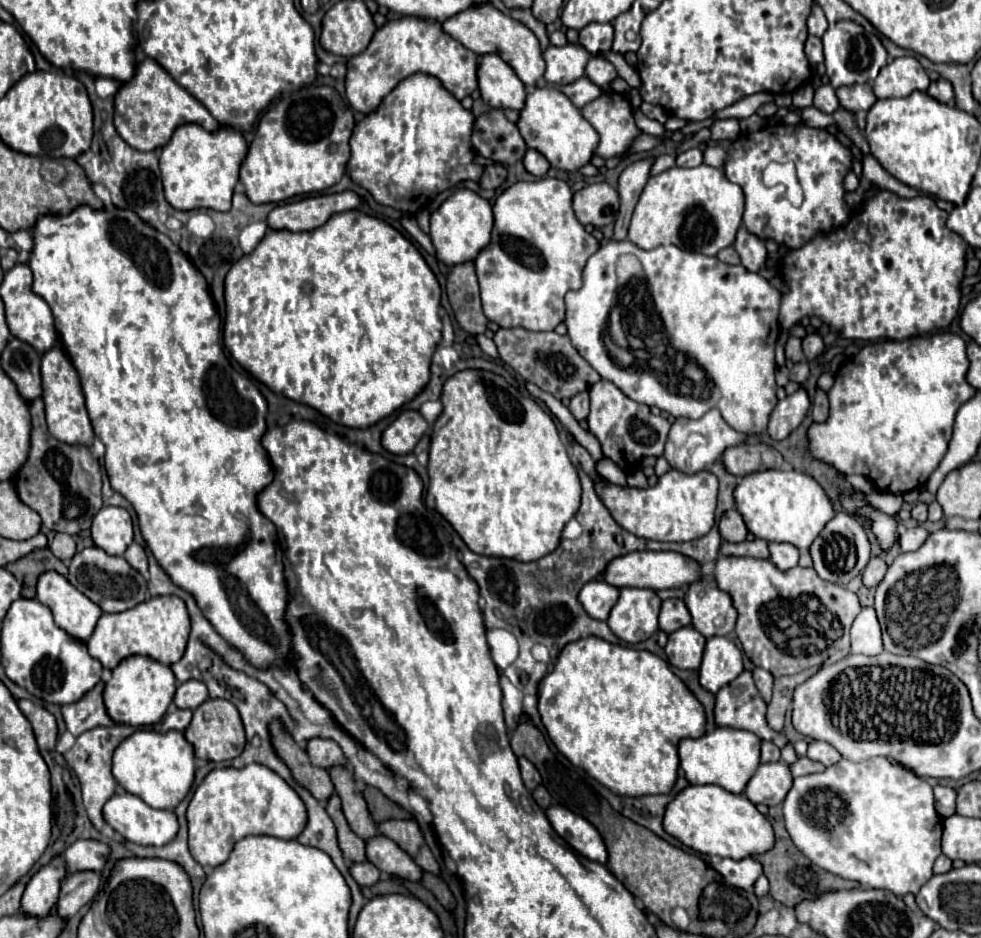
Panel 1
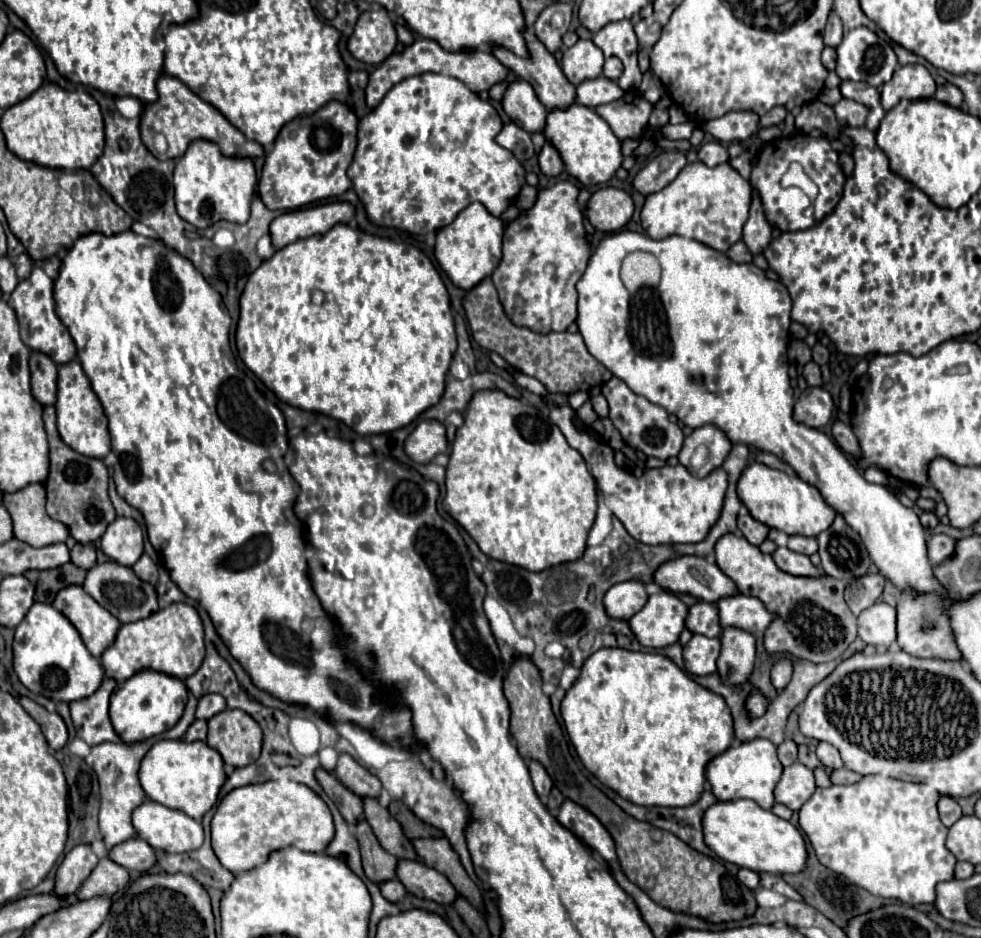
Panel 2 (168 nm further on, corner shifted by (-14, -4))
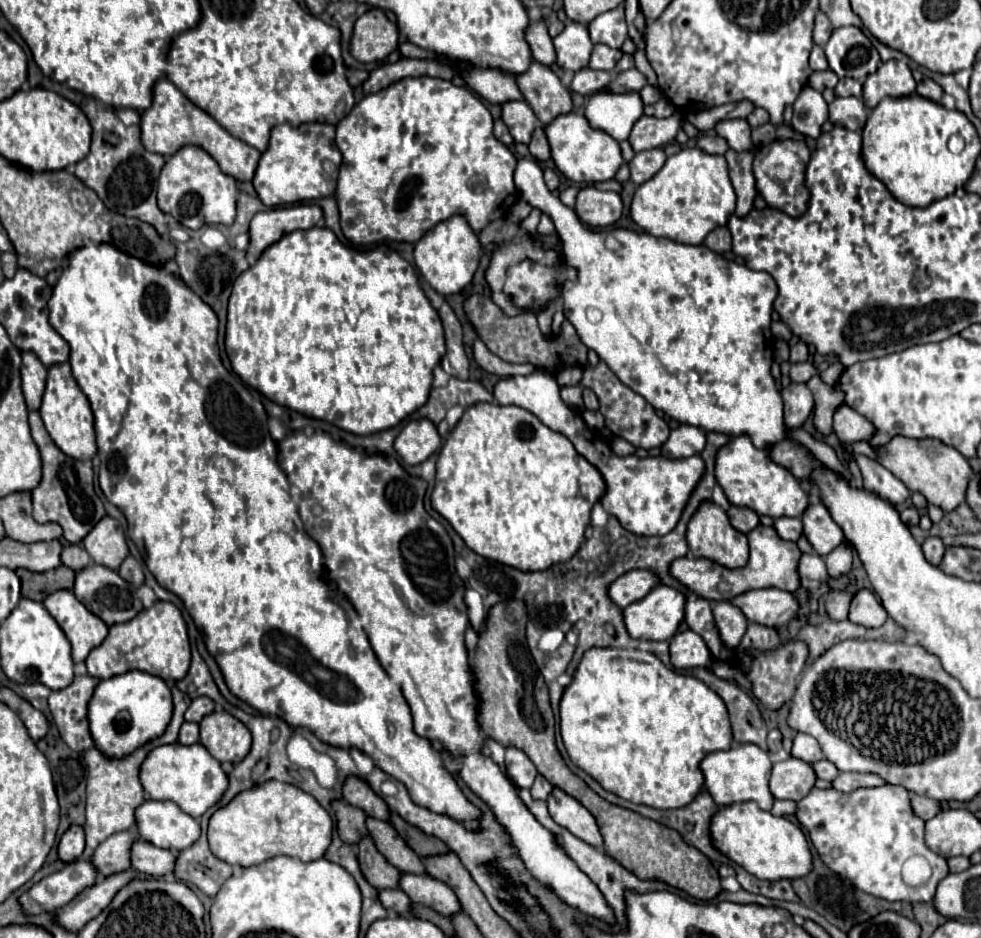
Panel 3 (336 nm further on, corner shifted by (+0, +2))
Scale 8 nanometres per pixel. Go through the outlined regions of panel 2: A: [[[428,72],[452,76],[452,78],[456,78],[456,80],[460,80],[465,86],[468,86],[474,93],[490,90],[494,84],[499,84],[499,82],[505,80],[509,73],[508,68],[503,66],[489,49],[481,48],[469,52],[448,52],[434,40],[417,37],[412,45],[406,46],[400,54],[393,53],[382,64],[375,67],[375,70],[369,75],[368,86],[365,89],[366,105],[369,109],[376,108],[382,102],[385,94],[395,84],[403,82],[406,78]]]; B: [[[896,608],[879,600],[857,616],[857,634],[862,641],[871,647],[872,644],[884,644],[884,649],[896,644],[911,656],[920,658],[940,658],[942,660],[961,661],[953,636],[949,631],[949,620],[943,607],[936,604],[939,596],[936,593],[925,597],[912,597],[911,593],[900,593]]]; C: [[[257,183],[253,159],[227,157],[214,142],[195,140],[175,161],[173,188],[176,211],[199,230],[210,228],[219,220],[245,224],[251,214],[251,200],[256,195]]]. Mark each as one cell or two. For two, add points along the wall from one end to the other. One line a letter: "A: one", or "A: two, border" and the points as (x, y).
A: one
B: two, border (896, 608), (896, 626), (896, 643)
C: one

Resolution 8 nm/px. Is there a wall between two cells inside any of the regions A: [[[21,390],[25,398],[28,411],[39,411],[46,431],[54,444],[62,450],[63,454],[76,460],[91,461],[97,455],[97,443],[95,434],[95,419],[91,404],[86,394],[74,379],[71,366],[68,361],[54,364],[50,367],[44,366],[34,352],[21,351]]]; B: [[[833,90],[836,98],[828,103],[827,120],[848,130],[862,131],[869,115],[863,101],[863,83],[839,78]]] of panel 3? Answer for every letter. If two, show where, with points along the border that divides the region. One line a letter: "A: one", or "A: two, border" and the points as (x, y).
A: two, border (48, 367), (44, 389), (39, 410)
B: two, border (836, 97), (854, 95), (862, 99)

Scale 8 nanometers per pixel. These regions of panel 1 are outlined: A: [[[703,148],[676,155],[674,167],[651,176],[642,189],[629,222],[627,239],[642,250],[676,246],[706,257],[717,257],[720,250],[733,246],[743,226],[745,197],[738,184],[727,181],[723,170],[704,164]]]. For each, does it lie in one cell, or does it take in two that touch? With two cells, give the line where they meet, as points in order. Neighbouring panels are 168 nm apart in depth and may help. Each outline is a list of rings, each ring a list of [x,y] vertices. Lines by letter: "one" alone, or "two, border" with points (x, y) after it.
A: two, border (702, 163), (693, 167), (675, 166)

